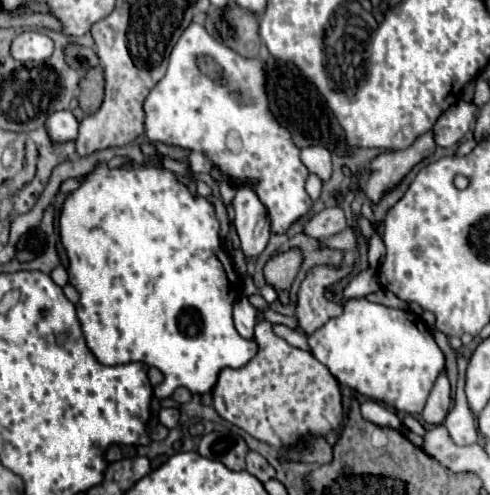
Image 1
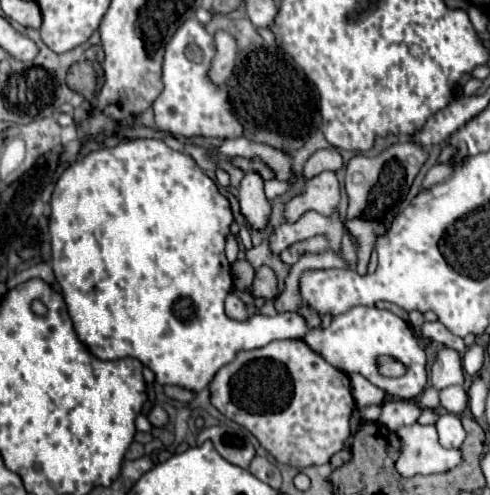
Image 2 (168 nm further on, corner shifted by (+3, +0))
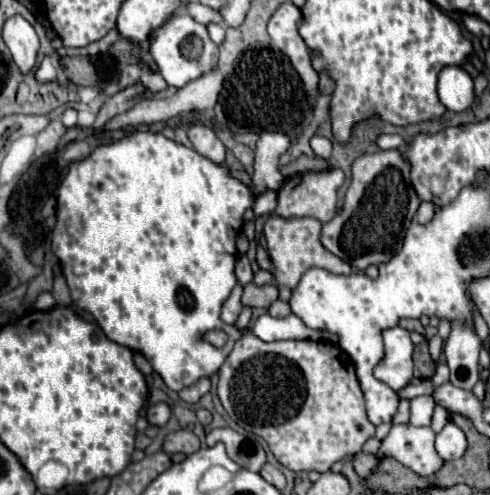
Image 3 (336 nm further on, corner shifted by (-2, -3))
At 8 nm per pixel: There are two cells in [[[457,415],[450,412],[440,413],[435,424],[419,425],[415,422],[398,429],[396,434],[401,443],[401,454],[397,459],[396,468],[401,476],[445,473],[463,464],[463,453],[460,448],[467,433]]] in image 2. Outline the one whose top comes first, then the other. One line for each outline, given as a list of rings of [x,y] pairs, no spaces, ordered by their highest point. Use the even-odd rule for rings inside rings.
[[[445,412],[438,415],[435,422],[440,445],[443,448],[461,448],[466,438],[466,431],[458,414]]]
[[[435,424],[401,427],[396,432],[401,443],[401,454],[396,462],[397,472],[403,477],[445,473],[463,464],[460,448],[443,448]]]

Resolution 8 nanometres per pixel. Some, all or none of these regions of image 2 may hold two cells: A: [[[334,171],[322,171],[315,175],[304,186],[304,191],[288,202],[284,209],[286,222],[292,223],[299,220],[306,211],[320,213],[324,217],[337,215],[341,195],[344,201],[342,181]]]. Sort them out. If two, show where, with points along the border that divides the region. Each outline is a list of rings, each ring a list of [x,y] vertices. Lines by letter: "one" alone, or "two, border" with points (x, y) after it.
A: one

